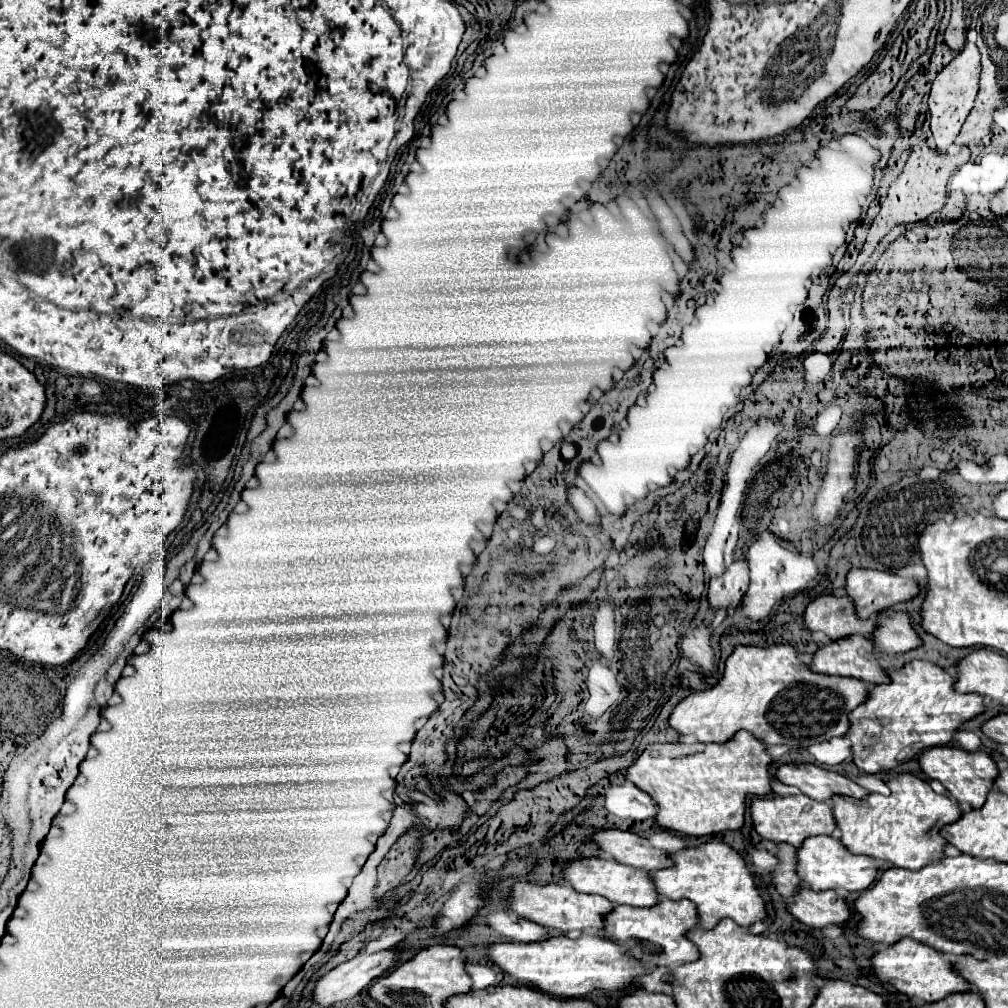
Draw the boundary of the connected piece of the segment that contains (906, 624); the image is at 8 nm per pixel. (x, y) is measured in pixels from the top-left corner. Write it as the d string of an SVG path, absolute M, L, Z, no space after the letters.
M894 612L876 616L878 630L872 634L872 640L880 652L886 654L904 654L922 646L920 636L914 630L912 618L906 612Z

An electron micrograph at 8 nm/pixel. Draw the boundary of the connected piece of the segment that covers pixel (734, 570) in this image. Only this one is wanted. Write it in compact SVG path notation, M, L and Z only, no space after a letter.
M736 560L720 578L710 580L708 604L714 612L736 610L748 590L748 562Z

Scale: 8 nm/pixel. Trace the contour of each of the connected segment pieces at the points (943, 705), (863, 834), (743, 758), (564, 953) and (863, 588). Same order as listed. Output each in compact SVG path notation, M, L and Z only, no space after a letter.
M914 660L906 664L902 670L888 672L892 682L890 684L880 684L870 690L870 696L864 704L860 704L852 714L850 714L850 732L848 738L852 742L852 754L854 754L854 764L866 772L866 774L880 774L896 768L898 764L912 760L920 756L924 750L934 748L934 746L948 746L954 740L954 732L962 728L964 722L980 716L986 710L986 702L978 694L960 694L954 690L956 678L948 674L944 668L932 664L932 662L922 662Z
M900 774L890 780L890 796L880 796L880 794L870 794L866 800L854 800L846 796L834 796L834 818L838 824L838 830L842 830L842 844L852 852L852 854L866 854L872 858L886 860L898 868L906 870L918 870L924 868L930 862L936 862L944 858L944 846L948 844L946 838L940 836L940 830L946 824L954 824L954 820L960 820L962 810L958 802L954 802L948 796L936 794L928 782L920 780L914 774Z
M740 730L726 744L652 744L626 772L628 780L658 802L658 826L684 836L712 836L728 830L740 830L746 818L746 800L750 796L772 794L770 764L774 758L766 752L766 744L756 740L750 732Z
M588 934L576 940L558 936L534 944L492 944L488 956L514 980L532 984L540 992L558 998L582 998L594 990L624 990L648 974L648 968L640 960L630 958L622 946Z
M856 568L848 572L846 592L856 602L860 618L872 618L878 612L908 602L920 594L916 580L902 578L892 572Z

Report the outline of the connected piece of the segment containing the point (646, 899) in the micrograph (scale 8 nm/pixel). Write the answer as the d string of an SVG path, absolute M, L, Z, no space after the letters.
M580 858L572 860L564 868L566 880L584 894L598 894L608 898L614 904L628 904L628 906L638 906L638 908L650 908L660 902L660 894L654 888L654 882L648 872L636 870L632 866L618 864L614 860L604 860L604 858Z

